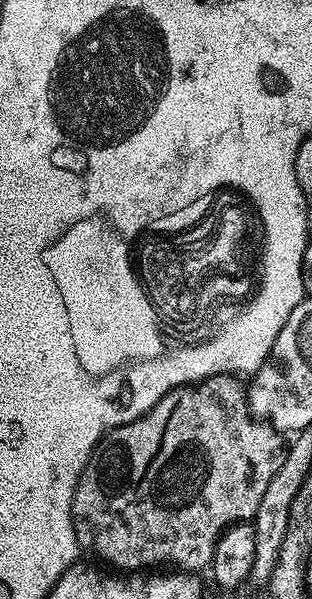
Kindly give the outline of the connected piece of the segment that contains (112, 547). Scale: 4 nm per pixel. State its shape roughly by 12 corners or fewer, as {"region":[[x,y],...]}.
{"region":[[233,375],[172,387],[79,475],[80,548],[210,568],[284,436]]}

